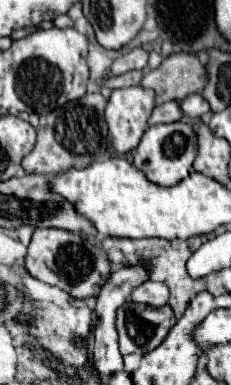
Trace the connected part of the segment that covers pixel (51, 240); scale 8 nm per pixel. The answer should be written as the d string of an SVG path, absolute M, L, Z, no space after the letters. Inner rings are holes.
M37 228L29 252L25 258L27 272L35 276L37 280L57 286L71 294L73 298L89 298L97 296L111 276L111 262L107 260L101 240L95 236L87 236L85 232L69 232L69 230L59 230L59 228Z

